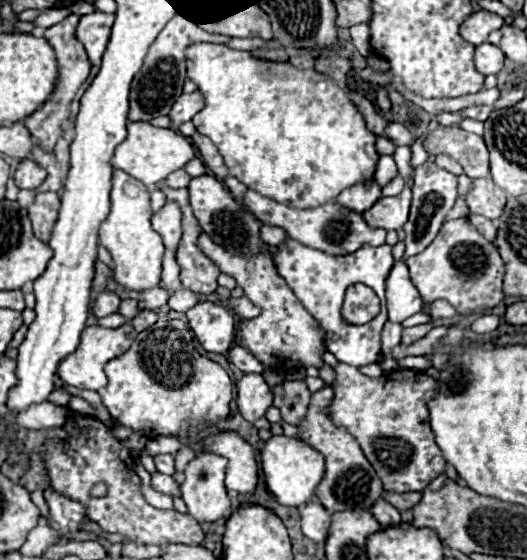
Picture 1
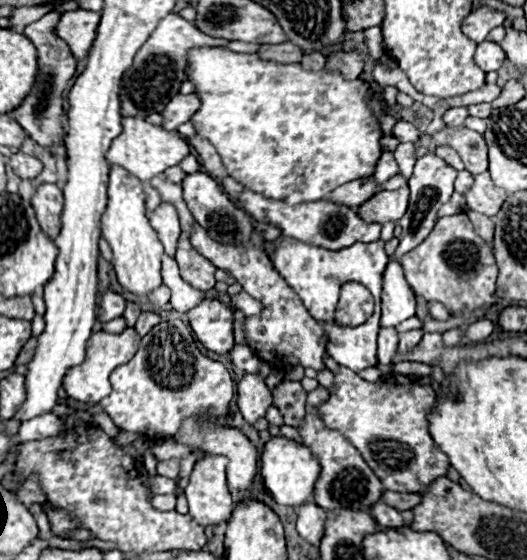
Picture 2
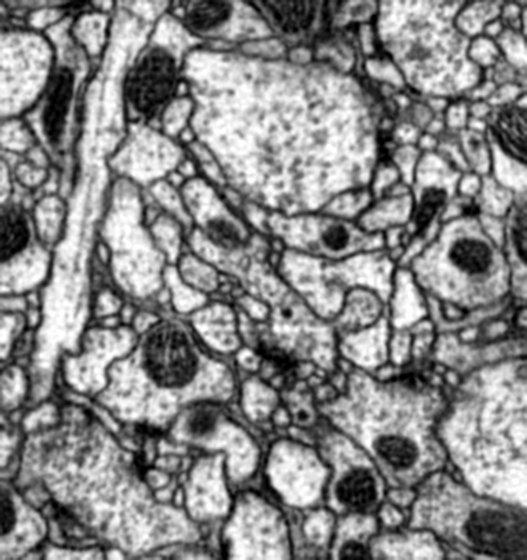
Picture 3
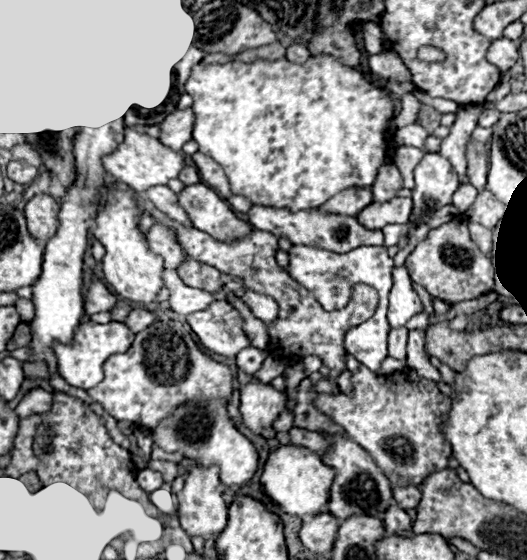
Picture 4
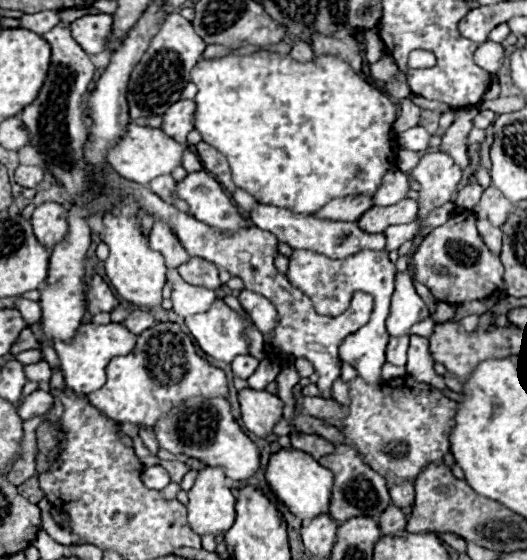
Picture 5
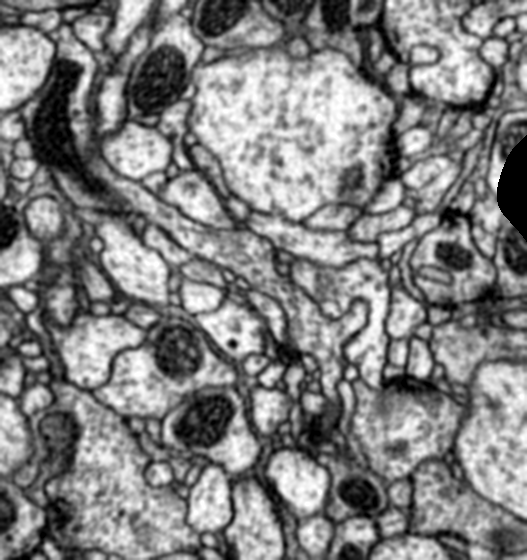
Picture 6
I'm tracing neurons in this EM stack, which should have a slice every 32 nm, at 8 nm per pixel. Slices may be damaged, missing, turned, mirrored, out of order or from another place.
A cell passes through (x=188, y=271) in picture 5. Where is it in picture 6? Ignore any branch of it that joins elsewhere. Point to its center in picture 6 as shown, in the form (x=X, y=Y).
(x=203, y=271)

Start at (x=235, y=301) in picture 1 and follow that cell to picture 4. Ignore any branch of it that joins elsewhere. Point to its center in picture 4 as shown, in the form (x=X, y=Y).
(x=266, y=307)

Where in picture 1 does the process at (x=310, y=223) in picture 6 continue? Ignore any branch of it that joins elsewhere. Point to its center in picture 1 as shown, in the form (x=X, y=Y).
(x=359, y=198)

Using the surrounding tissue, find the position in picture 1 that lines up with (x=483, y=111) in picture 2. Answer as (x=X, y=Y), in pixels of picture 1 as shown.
(x=483, y=115)

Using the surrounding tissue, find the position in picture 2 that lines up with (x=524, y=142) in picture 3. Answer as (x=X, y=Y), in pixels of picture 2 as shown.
(x=523, y=144)

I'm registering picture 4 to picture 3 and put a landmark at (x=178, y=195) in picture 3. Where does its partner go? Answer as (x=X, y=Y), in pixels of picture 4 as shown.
(x=178, y=202)

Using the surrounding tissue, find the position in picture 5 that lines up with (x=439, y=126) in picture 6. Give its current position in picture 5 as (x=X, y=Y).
(x=440, y=126)

